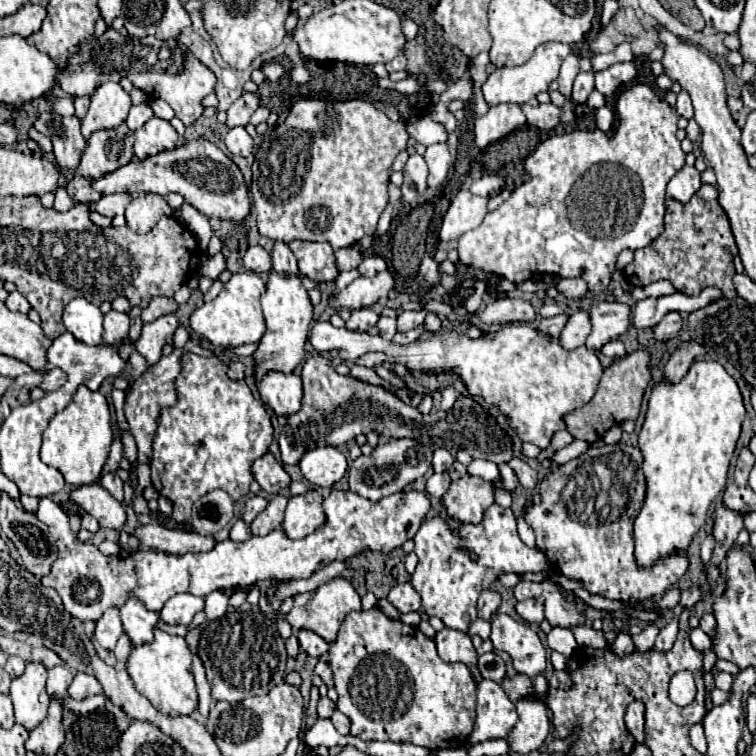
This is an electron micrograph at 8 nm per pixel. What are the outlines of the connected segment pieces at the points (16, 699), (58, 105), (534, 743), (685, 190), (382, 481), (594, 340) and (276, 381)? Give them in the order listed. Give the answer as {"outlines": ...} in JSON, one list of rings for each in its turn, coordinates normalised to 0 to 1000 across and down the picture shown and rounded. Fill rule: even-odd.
{"outlines":[[[[36,878],[33,892],[15,902],[15,926],[20,939],[20,955],[44,966],[57,955],[65,937],[65,921],[60,915],[62,886],[57,878]]],[[[70,130],[67,132],[70,135],[70,146],[75,148],[75,151],[81,151],[81,153],[97,153],[99,151],[99,146],[97,146],[97,132],[94,130]]],[[[694,923],[692,929],[684,929],[684,944],[687,955],[671,974],[676,992],[684,997],[700,997],[705,992],[713,992],[729,966],[721,931],[710,923]]],[[[903,220],[882,243],[882,259],[898,265],[898,267],[909,267],[927,246],[927,235],[919,220]]],[[[528,579],[515,582],[507,590],[499,590],[488,603],[475,603],[462,616],[462,646],[464,651],[475,653],[478,659],[485,659],[491,664],[501,664],[509,656],[517,656],[522,651],[530,651],[538,640],[554,635],[562,630],[562,624],[570,619],[573,595],[567,593],[567,603],[560,593],[554,593],[554,585],[546,579]]],[[[787,399],[779,410],[784,437],[776,444],[776,460],[792,463],[798,455],[819,447],[835,431],[835,407],[821,399]]],[[[356,492],[340,505],[340,513],[348,532],[361,540],[366,550],[385,550],[398,540],[401,513],[398,500],[390,495]]]]}

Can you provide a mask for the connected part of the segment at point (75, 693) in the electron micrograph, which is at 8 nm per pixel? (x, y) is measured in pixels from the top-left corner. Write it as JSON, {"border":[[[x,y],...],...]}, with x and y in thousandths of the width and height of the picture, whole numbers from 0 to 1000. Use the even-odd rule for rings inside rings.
{"border":[[[102,889],[94,907],[91,907],[91,921],[99,923],[99,926],[110,926],[115,921],[126,921],[126,918],[134,918],[134,905],[126,894],[118,894],[118,892],[110,892],[110,889]]]}

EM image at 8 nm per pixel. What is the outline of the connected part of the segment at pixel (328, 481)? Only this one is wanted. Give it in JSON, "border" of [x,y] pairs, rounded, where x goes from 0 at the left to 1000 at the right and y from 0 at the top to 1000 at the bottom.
{"border":[[[430,590],[430,593],[409,595],[398,606],[396,619],[398,619],[398,627],[411,640],[425,646],[438,646],[443,638],[448,638],[456,630],[459,608],[446,593]]]}

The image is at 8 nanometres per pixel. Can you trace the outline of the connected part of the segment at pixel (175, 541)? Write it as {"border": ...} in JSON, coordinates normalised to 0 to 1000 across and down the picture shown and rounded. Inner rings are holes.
{"border":[[[208,690],[187,696],[179,701],[189,725],[216,728],[224,733],[247,733],[247,730],[274,730],[287,720],[282,709],[266,709],[261,704],[226,701]]]}

